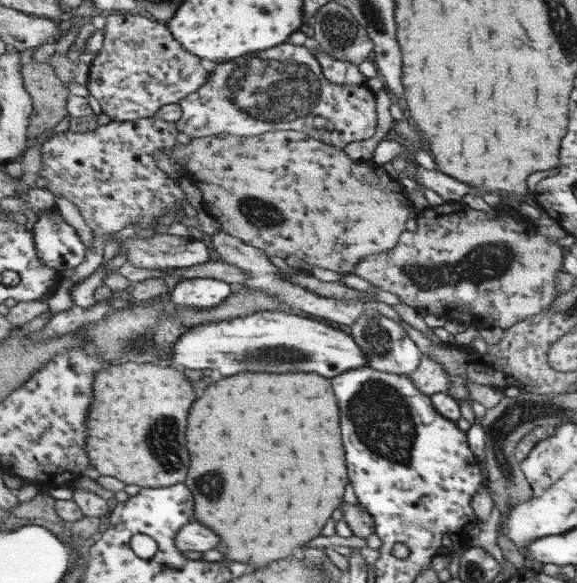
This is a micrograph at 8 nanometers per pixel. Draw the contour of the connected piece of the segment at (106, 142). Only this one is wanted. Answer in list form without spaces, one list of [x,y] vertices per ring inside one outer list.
[[[155,114],[152,117],[132,121],[110,121],[86,133],[71,133],[70,131],[59,133],[41,147],[42,167],[38,171],[39,183],[47,187],[56,199],[62,197],[76,205],[86,224],[94,233],[93,248],[87,249],[84,263],[76,269],[65,270],[62,273],[60,287],[47,300],[53,312],[68,311],[76,306],[76,302],[72,299],[71,289],[84,283],[88,277],[96,273],[100,265],[103,265],[99,248],[106,243],[105,235],[118,233],[130,224],[140,226],[139,231],[156,230],[157,233],[166,234],[171,225],[178,223],[184,217],[182,211],[182,201],[186,200],[184,191],[156,165],[156,159],[154,159],[154,151],[158,149],[164,149],[166,153],[170,153],[170,157],[174,157],[178,147],[178,133],[180,131],[177,122],[166,121]]]

